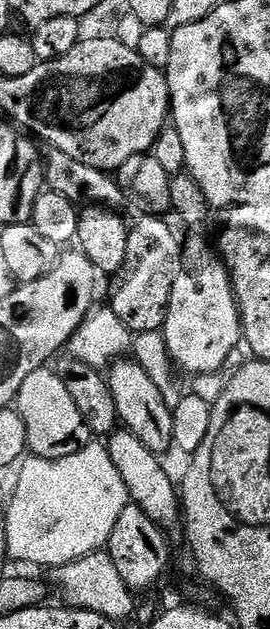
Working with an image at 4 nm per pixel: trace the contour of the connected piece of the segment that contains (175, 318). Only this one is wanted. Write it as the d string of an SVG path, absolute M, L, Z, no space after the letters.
M203 238L186 239L183 267L177 276L177 284L173 284L173 296L169 300L162 333L176 367L188 376L222 371L240 345L243 325L231 274L212 243L210 246Z

